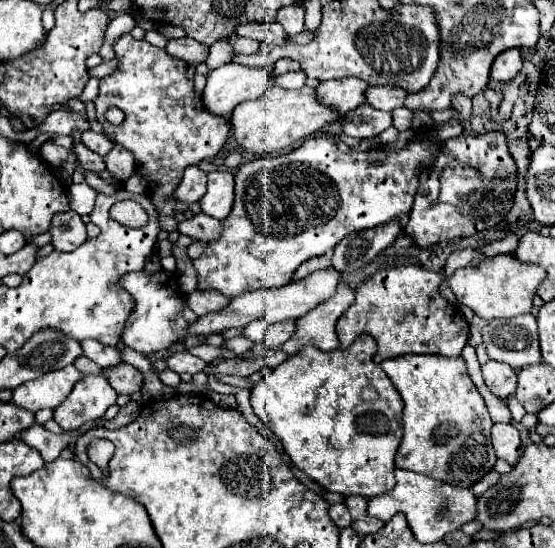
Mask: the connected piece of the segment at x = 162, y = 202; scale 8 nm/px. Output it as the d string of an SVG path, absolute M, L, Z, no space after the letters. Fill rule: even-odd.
M129 33L121 35L115 41L113 49L115 49L115 59L117 59L117 69L109 77L99 81L99 95L93 101L97 119L103 125L103 133L113 143L119 143L121 147L125 147L127 151L133 153L135 163L137 163L137 173L149 181L149 199L155 205L155 209L167 211L167 215L171 215L171 217L175 217L177 213L185 213L189 209L189 205L177 201L173 195L173 191L177 189L177 185L183 177L183 169L197 165L199 161L203 161L207 157L215 157L219 153L219 149L225 145L229 129L231 129L229 119L211 115L203 107L203 101L199 101L195 95L193 79L187 75L187 63L179 63L179 59L171 59L171 55L167 55L165 49L155 47L155 45L147 43L145 39L137 41ZM109 107L119 107L125 113L125 121L121 125L115 127L103 117Z

